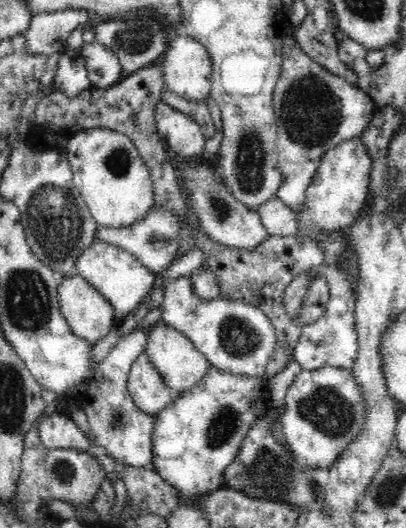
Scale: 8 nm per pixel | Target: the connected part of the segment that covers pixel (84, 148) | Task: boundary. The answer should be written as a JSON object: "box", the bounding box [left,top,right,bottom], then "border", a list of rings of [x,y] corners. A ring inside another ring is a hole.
{"box":[66,128,155,229],"border":[[[104,128],[76,132],[69,138],[66,151],[74,174],[74,186],[82,194],[98,226],[122,229],[143,221],[155,203],[154,183],[127,135]]]}

